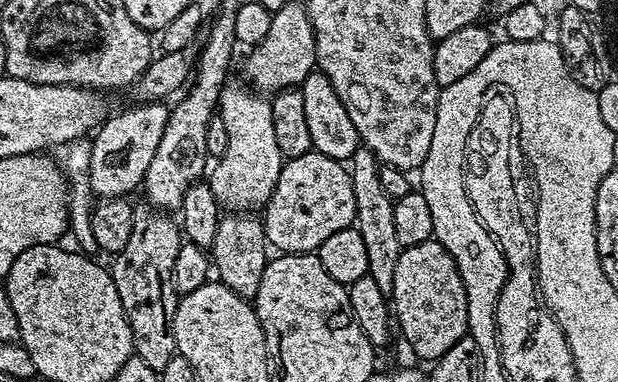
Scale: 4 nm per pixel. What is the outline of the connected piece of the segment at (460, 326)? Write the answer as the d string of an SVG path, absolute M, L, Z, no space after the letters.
M430 240L402 249L399 262L395 267L391 310L395 315L396 329L397 326L401 329L406 344L421 358L429 358L428 360L442 358L448 350L455 348L455 344L460 338L468 335L467 292L463 288L459 268L455 264L455 260L451 260L451 252L447 252L447 248L443 248L443 244L439 244L436 240Z

